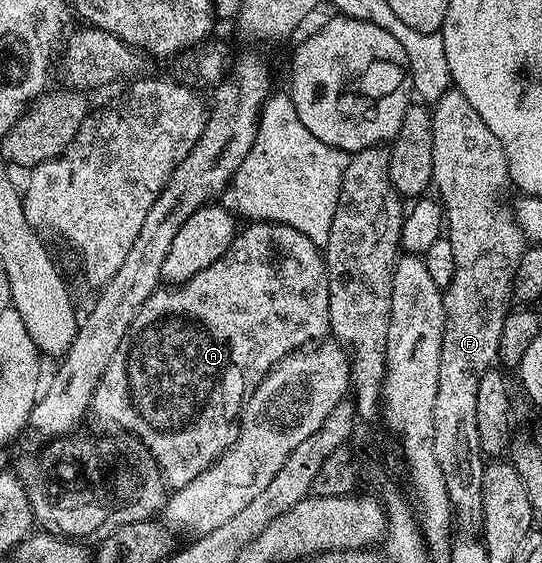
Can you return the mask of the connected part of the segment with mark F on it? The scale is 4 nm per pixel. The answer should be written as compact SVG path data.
M449 87L442 99L431 106L434 127L434 171L432 185L437 189L438 200L446 210L446 236L454 251L454 279L444 295L444 334L442 359L438 363L438 395L434 399L434 455L446 479L448 504L461 530L476 531L482 525L482 475L486 458L478 443L478 382L485 371L497 364L502 339L502 323L514 297L514 282L520 269L520 260L526 248L524 232L516 225L516 218L500 206L504 192L510 189L508 160L502 143L494 131L482 123L482 115L470 107L466 95Z

